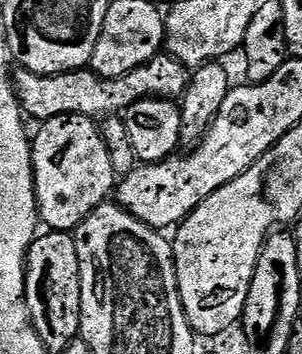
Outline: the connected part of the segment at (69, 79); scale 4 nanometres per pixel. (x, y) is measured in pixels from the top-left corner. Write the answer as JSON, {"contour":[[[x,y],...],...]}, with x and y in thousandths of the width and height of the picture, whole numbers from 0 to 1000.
{"contour":[[[523,153],[497,172],[411,209],[401,220],[334,220],[311,201],[272,192],[238,195],[169,215],[66,201],[63,254],[76,266],[73,314],[109,328],[156,333],[202,322],[275,322],[298,333],[321,331],[368,311],[397,319],[460,280],[523,274],[550,282],[596,280],[629,229],[623,189],[556,153]]]}

